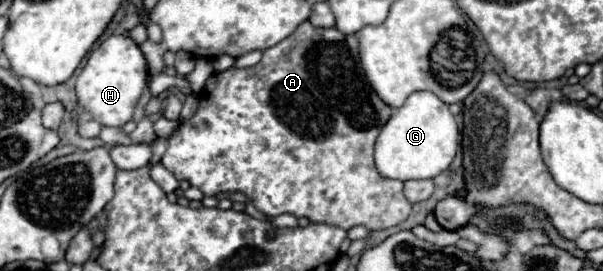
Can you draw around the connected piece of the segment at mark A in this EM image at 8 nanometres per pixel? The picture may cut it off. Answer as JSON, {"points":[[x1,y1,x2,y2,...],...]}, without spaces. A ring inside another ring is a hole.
{"points":[[313,27,313,35,309,35,309,39,301,39,301,43,297,43,297,47,293,47,293,51,285,51,285,55,281,55,281,59,273,59,273,63,257,63,255,67,247,67,247,69,231,67,227,71,211,75,205,85,205,97,201,97,201,101,199,101,197,113,189,121,181,123,177,127,177,131,169,137,169,147,165,151,165,155,161,157,161,163,177,177,177,181,189,181,203,195,217,195,217,193,229,193,229,191,245,193,245,197,257,207,257,211,261,211,269,219,283,215,283,213,291,213,295,217,307,217,313,223,329,223,329,225,337,225,343,229,351,229,355,225,365,225,371,231,379,231,385,227,399,225,411,213,411,203,403,195,403,181,381,177,379,171,375,169,375,161,373,161,375,139,377,139,381,127,389,121,391,113,393,113,393,109,379,99,379,95,371,89,371,85,367,85,365,71,359,61,357,37,345,35,345,33,337,31,335,27,329,27,329,29]]}

